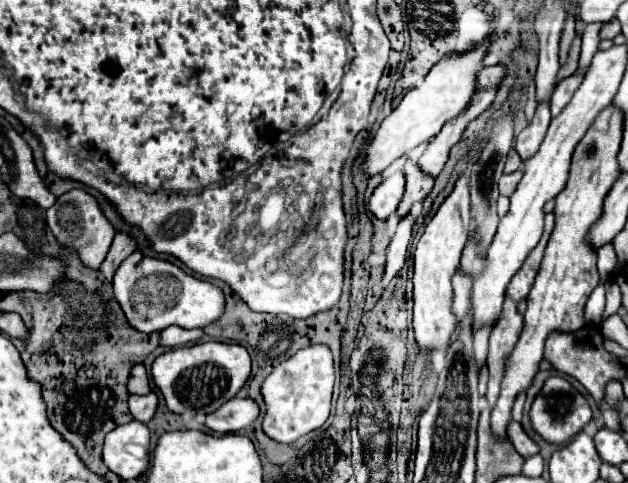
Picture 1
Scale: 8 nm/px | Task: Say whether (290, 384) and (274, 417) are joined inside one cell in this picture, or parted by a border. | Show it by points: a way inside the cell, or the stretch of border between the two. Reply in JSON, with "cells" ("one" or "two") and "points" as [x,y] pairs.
{"cells":"one","points":[[275,402]]}

